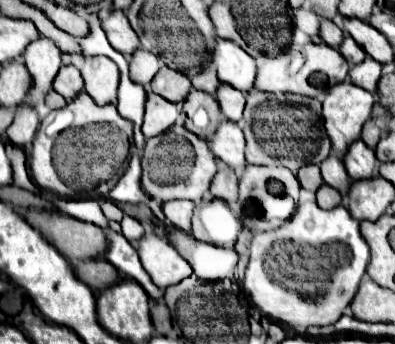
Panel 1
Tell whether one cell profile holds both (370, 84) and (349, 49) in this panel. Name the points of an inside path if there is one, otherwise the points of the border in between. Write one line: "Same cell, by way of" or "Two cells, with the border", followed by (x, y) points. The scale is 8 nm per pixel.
Two cells, with the border (350, 68), (354, 67), (356, 64), (360, 64), (360, 62), (363, 62), (367, 58), (367, 56)

